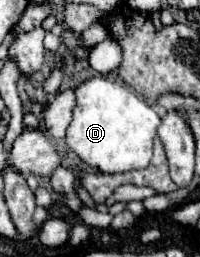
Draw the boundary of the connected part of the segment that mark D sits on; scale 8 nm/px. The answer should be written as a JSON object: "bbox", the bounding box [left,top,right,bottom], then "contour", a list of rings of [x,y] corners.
{"bbox":[66,78,160,172],"contour":[[[90,78],[82,82],[76,90],[76,106],[72,114],[72,122],[66,132],[66,146],[80,156],[82,162],[88,166],[100,170],[100,172],[128,172],[128,170],[138,170],[146,168],[152,158],[152,140],[156,136],[156,130],[160,126],[160,116],[134,92],[124,88],[120,82],[112,78]]]}

